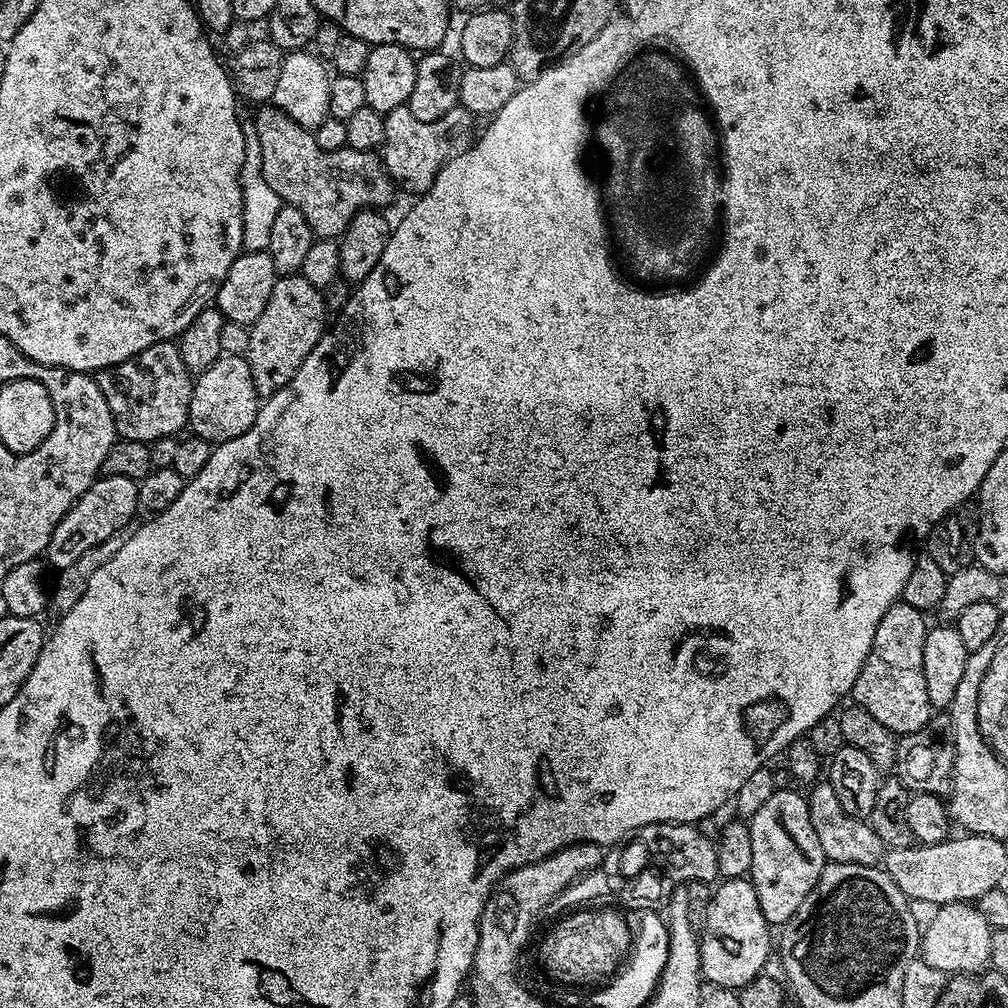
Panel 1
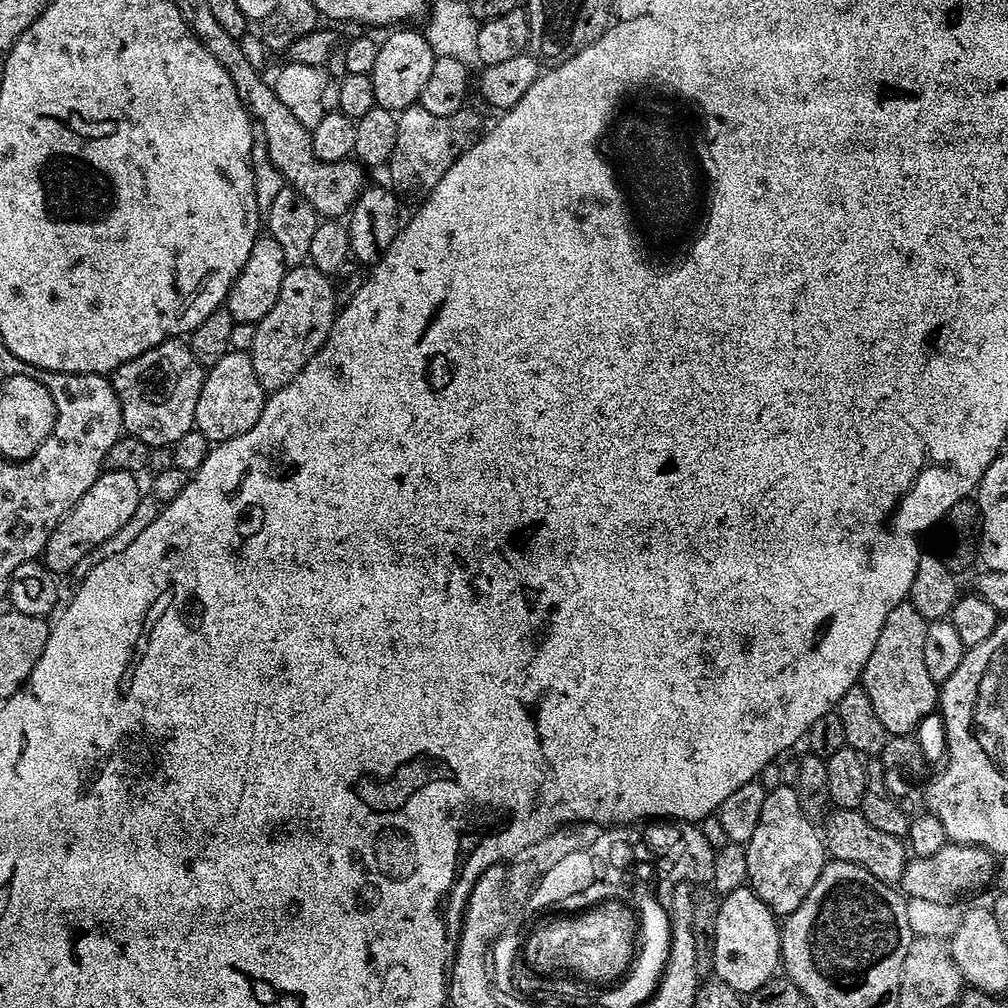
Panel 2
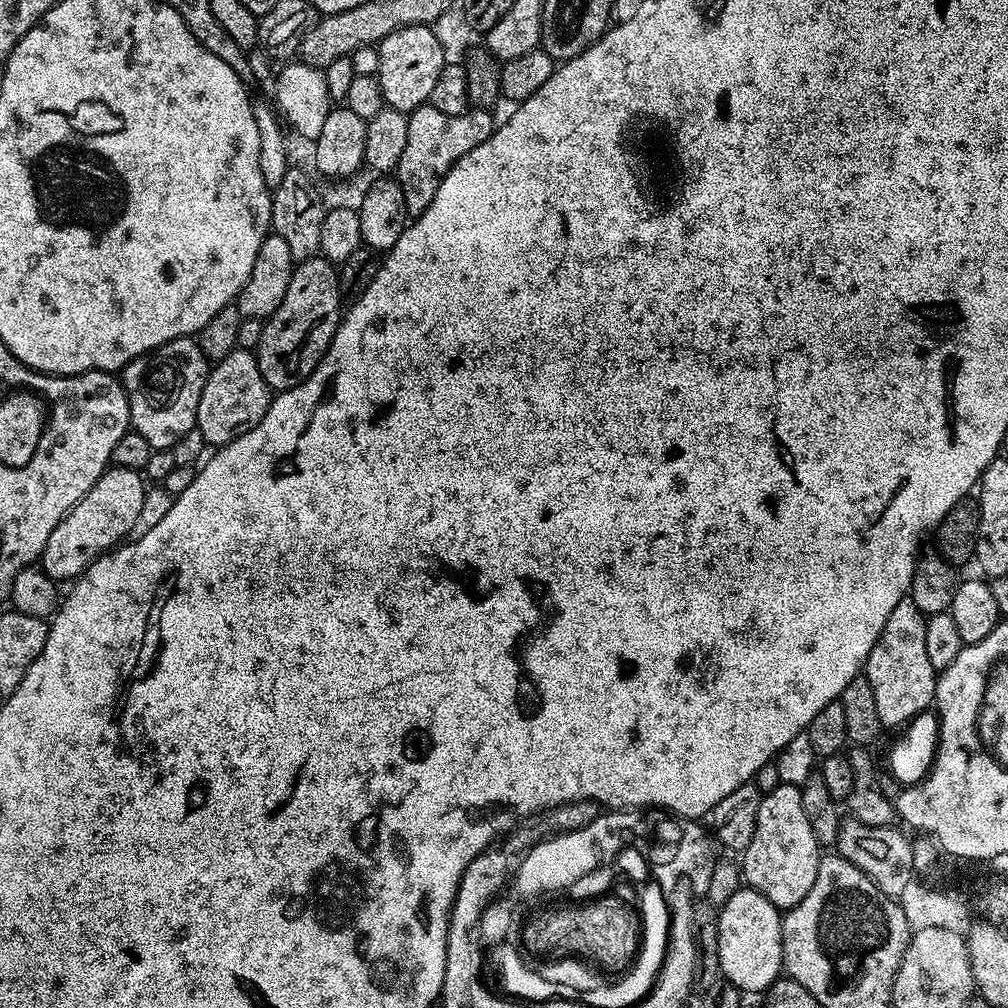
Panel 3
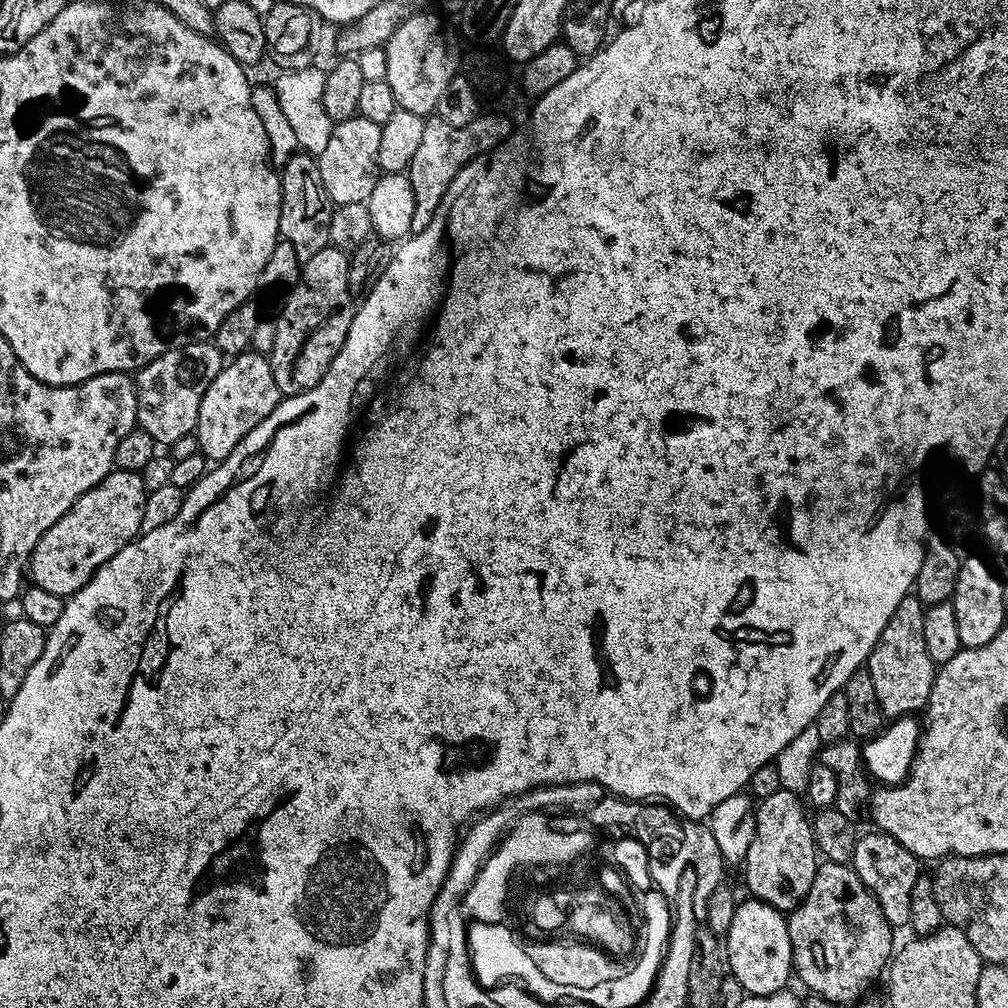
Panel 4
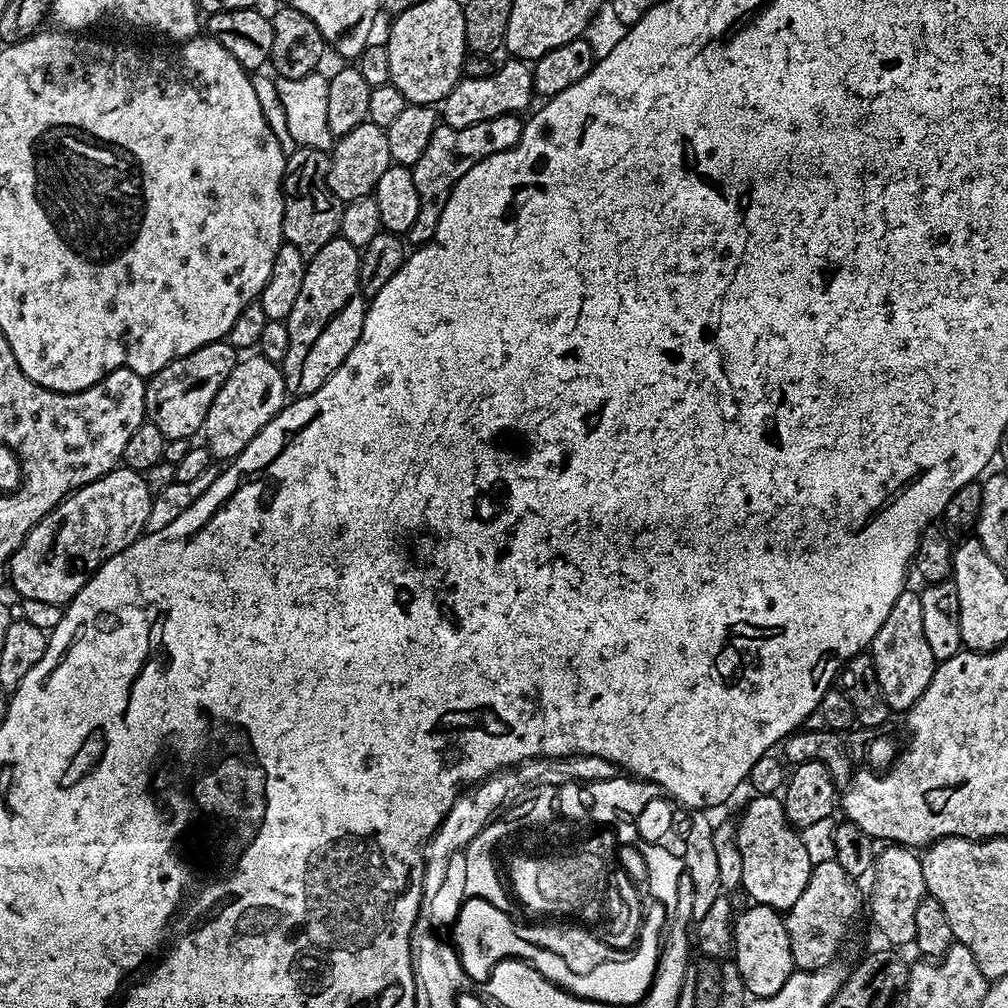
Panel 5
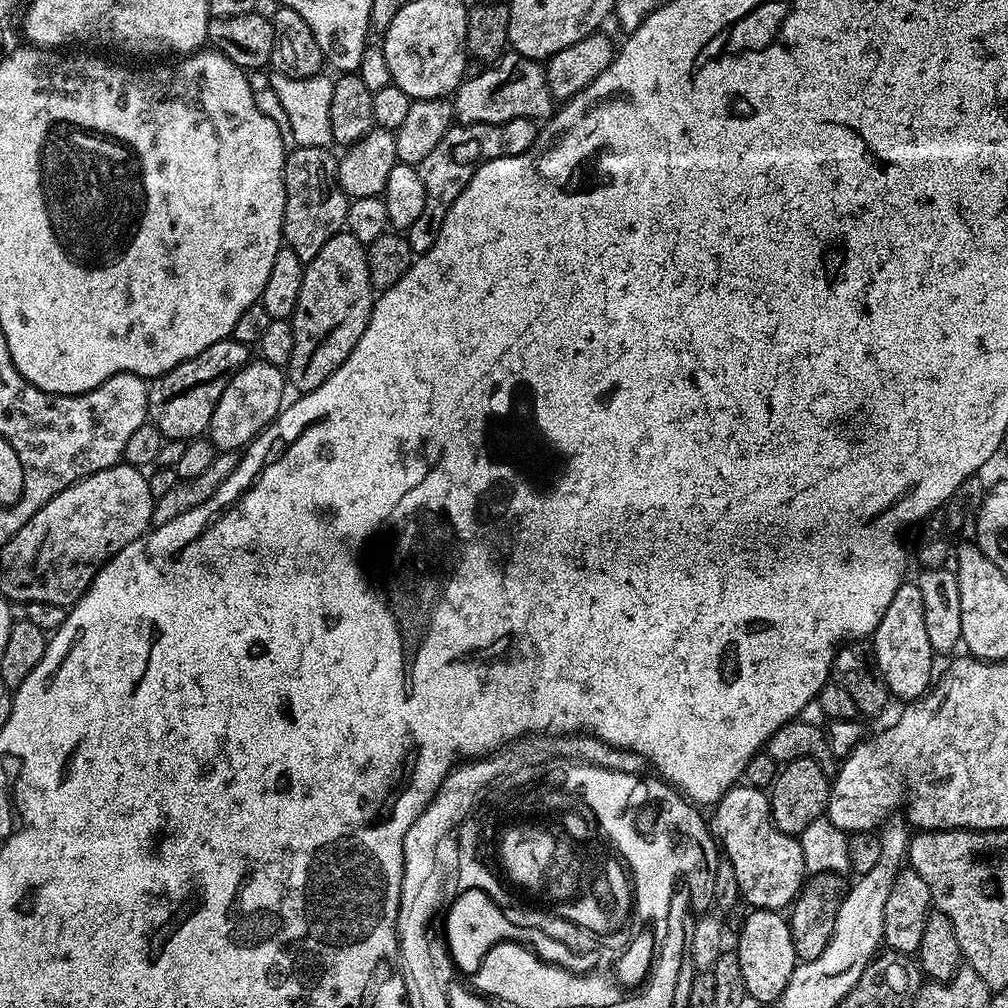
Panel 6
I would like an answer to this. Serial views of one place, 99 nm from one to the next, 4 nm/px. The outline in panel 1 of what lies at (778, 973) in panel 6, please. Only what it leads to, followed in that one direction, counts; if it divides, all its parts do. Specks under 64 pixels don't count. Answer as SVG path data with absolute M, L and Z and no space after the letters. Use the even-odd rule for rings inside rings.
M728 878L715 885L700 937L700 970L709 984L739 990L765 971L768 947L773 947L770 925L758 906L756 891L748 878Z

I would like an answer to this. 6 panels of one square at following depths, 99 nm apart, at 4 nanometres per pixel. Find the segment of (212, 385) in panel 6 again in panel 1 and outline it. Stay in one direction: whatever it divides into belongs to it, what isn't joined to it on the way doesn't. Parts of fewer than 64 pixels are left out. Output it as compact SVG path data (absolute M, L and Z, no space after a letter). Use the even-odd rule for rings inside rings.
M158 342L126 362L95 373L94 379L110 406L117 433L123 439L151 442L185 431L194 376L186 370L186 362L182 362L179 343Z

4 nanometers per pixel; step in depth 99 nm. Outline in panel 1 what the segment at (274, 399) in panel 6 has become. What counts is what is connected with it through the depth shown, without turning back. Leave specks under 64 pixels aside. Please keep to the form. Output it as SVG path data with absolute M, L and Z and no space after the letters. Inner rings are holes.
M220 355L210 366L210 370L199 373L195 377L192 385L192 397L190 398L190 410L188 411L187 427L191 435L209 440L212 445L225 444L250 430L250 426L256 421L256 416L260 412L261 397L256 394L256 387L250 374L250 366L247 359L242 356Z

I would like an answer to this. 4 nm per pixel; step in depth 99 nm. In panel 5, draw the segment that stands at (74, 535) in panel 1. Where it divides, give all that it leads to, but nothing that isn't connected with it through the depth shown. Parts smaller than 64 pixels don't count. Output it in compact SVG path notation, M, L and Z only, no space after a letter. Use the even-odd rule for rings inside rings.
M123 466L70 493L32 527L8 560L6 575L12 579L13 590L24 600L67 606L86 586L89 576L140 539L153 495L141 473Z

